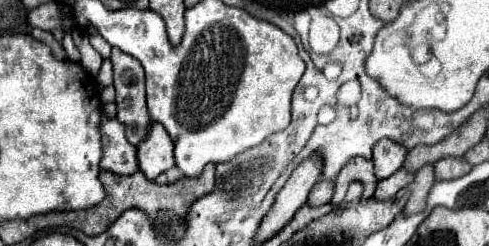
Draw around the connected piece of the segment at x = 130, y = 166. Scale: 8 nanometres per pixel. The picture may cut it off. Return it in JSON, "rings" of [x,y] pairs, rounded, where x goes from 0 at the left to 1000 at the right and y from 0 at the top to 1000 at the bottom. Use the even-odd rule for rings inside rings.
{"rings":[[[209,459],[204,476],[209,516],[209,646],[204,679],[225,703],[241,711],[270,711],[282,695],[282,630],[278,598],[266,589],[254,557],[254,508],[241,484],[221,476]]]}

